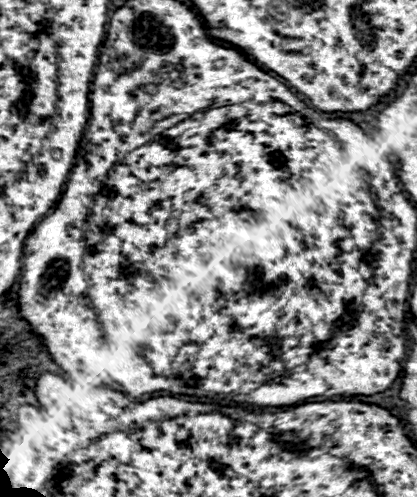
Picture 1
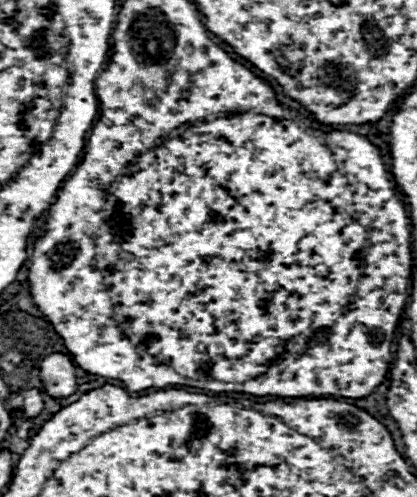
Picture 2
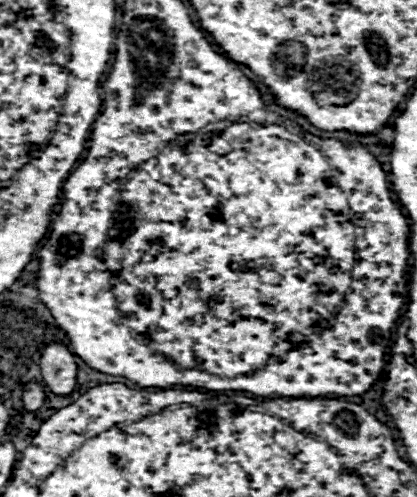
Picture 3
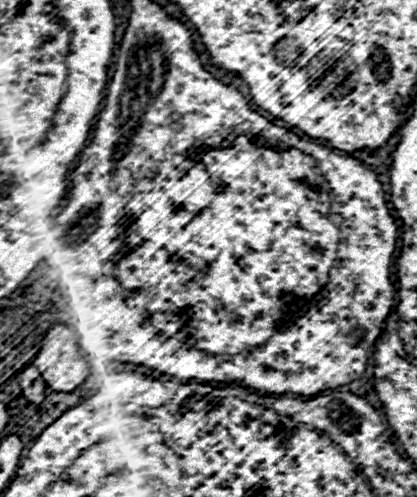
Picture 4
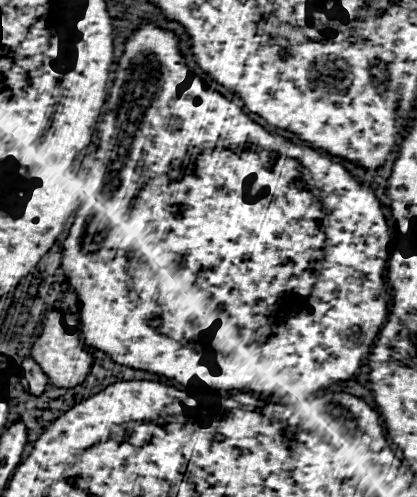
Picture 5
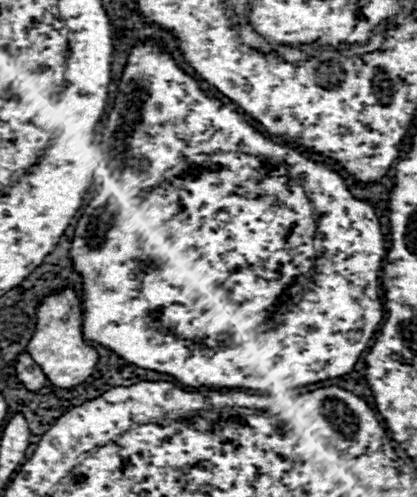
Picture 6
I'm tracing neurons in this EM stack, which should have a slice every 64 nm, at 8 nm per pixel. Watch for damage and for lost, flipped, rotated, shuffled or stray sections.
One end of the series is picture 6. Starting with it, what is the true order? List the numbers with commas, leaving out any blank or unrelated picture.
6, 5, 4, 3, 2, 1

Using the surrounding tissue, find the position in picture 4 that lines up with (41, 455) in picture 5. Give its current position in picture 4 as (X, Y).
(39, 457)

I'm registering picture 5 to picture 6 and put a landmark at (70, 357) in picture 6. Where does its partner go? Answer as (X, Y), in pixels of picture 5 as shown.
(69, 356)

